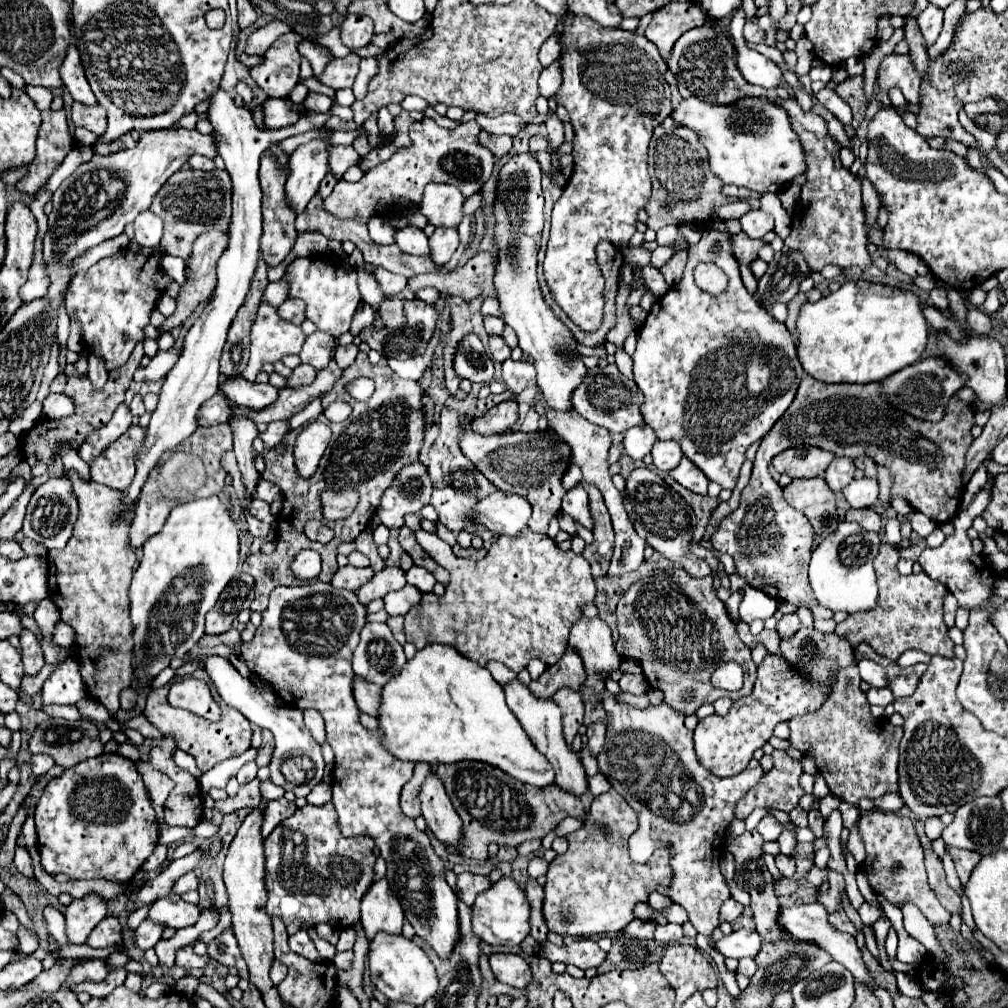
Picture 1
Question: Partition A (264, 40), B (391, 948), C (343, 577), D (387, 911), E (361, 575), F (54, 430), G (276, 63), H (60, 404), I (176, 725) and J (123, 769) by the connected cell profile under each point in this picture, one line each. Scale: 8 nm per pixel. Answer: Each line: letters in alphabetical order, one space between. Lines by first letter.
A
B
C E
D
F
G
H
I
J

